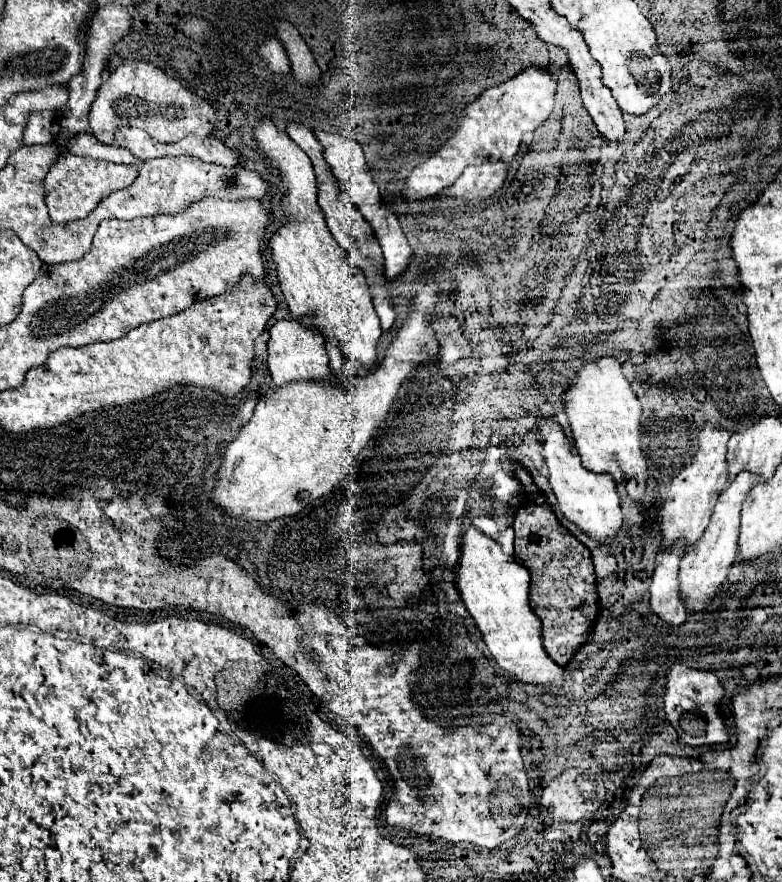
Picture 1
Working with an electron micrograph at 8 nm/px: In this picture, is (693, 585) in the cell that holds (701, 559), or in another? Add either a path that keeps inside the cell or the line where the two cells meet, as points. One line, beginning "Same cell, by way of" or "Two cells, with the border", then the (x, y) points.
Same cell, by way of (701, 572)

